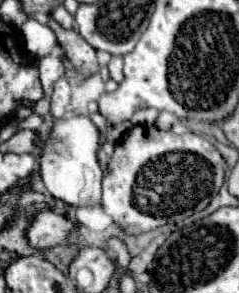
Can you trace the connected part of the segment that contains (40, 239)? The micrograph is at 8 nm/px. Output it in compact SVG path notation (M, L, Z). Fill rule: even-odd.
M50 210L38 212L34 218L34 224L28 230L30 246L54 248L56 242L60 242L60 238L64 238L64 230L68 230L68 226L72 226L72 222L68 222L68 218L64 218L56 212L50 212Z

